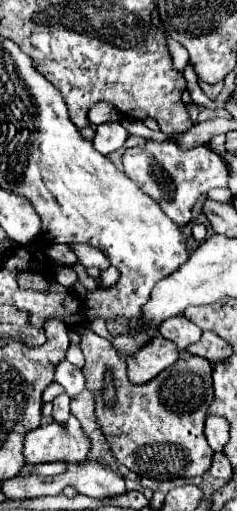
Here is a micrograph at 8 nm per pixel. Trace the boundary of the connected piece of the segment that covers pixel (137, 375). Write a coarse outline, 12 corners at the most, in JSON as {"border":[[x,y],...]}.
{"border":[[161,335],[127,357],[127,377],[149,383],[179,359]]}

